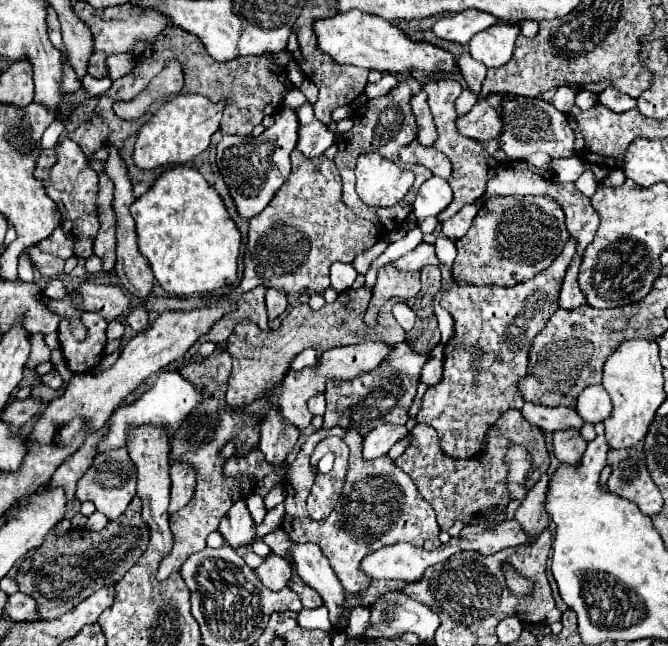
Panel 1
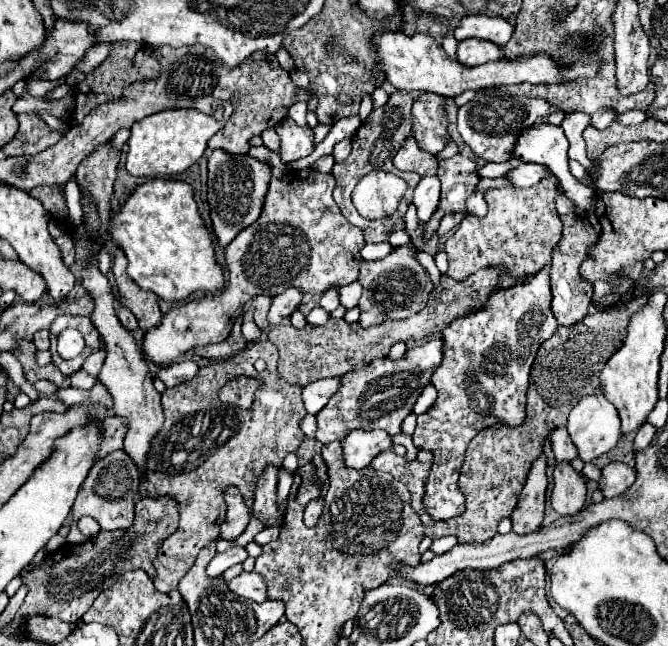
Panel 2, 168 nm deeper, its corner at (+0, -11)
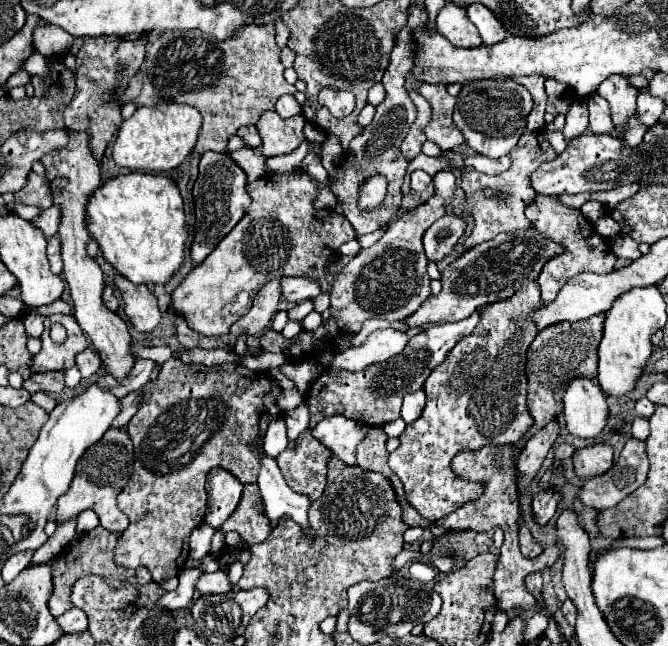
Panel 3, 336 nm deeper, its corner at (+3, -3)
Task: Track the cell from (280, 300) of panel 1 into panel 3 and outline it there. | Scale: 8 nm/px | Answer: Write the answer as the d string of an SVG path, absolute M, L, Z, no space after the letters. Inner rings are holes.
M282 277L280 289L284 299L290 303L302 303L306 299L314 299L320 293L318 281L306 277Z

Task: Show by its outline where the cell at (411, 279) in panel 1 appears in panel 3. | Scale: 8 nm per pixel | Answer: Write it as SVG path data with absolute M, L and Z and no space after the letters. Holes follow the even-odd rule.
M438 171L434 175L434 195L420 205L414 211L394 219L394 223L388 225L386 233L382 235L382 239L370 247L370 249L362 249L336 277L334 285L332 285L332 317L336 317L338 327L346 329L346 331L360 331L362 323L366 319L388 319L388 321L402 321L408 315L412 315L428 297L430 297L430 277L428 277L428 259L422 247L422 235L426 233L426 227L430 227L434 221L438 221L442 215L446 215L446 205L454 199L454 191L458 187L458 179L452 171Z

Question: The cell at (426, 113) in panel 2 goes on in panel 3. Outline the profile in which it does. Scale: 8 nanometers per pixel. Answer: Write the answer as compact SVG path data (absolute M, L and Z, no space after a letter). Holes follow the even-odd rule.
M422 83L416 89L432 107L432 119L426 125L424 133L428 141L434 141L442 151L456 149L464 143L460 129L452 121L452 109L456 105L456 97L452 97L444 85Z

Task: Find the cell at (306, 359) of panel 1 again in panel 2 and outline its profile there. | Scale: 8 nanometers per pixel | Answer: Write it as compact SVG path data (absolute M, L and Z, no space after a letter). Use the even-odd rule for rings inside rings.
M433 339L419 347L407 349L405 357L397 363L391 359L375 359L363 369L345 373L339 391L327 405L315 415L317 433L315 439L321 443L341 441L353 429L383 429L389 435L401 433L401 421L413 411L413 405L421 391L431 383L433 371L443 361L443 341Z

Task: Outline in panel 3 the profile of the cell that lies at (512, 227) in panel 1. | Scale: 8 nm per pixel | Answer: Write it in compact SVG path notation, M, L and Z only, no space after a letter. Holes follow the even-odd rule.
M524 133L518 141L518 145L512 149L510 153L512 157L512 167L502 173L502 175L496 175L496 177L488 177L488 175L482 175L478 171L472 171L472 173L466 173L462 175L462 189L466 193L466 201L464 201L464 211L468 211L474 219L474 229L472 233L464 239L464 249L470 251L474 249L476 245L484 243L484 241L490 241L494 239L496 235L500 233L514 233L514 231L526 231L526 229L532 229L534 225L528 223L526 215L524 215L524 209L528 205L534 203L534 199L538 197L538 191L534 191L532 183L530 183L530 175L544 163L544 161L550 161L556 157L554 149L550 147L550 143L542 137L542 133ZM486 187L496 187L502 195L500 199L488 199L484 195L484 189Z

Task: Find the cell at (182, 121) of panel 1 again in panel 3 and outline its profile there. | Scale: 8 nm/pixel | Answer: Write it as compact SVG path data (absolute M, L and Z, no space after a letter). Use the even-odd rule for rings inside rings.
M166 103L154 107L138 107L136 113L122 121L116 143L112 147L112 157L116 165L136 169L136 171L170 171L178 167L194 149L198 133L202 127L202 113L196 107Z

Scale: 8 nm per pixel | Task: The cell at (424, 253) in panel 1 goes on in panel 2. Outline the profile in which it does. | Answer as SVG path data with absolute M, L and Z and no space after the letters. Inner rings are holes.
M541 269L525 283L519 283L501 293L493 293L489 297L489 303L481 311L475 311L465 319L453 321L449 327L443 329L445 359L431 377L431 383L437 389L437 401L429 411L417 417L417 429L413 433L413 443L417 445L417 449L425 449L433 453L433 465L425 481L425 493L423 493L423 505L431 519L447 521L465 511L465 497L457 487L457 477L469 441L481 429L499 423L509 427L519 427L525 421L525 393L529 387L529 369L533 365L539 345L545 339L549 339L557 331L557 327L559 323L551 313L549 271Z

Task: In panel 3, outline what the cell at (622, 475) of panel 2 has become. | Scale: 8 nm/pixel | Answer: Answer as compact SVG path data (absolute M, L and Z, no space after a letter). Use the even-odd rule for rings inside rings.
M596 443L592 447L576 449L574 453L574 469L578 477L592 479L596 475L606 473L614 465L614 451L606 443Z

